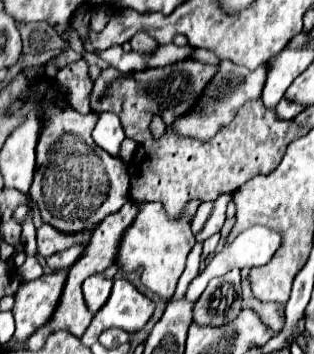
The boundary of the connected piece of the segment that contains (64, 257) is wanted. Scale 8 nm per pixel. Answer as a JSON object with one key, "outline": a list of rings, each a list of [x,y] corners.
{"outline":[[[83,244],[83,246],[71,246],[69,250],[63,250],[63,252],[57,252],[57,254],[49,256],[47,258],[47,266],[51,270],[69,270],[73,266],[73,262],[77,258],[81,258],[81,254],[85,252],[85,246],[87,244]]]}

